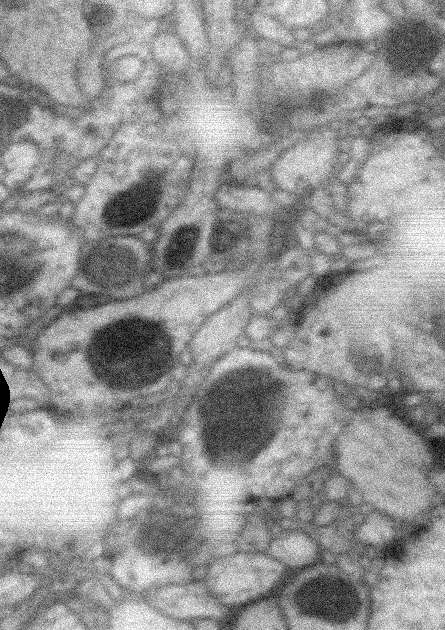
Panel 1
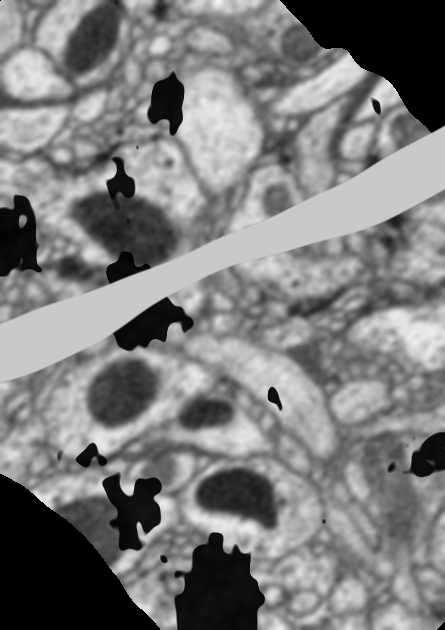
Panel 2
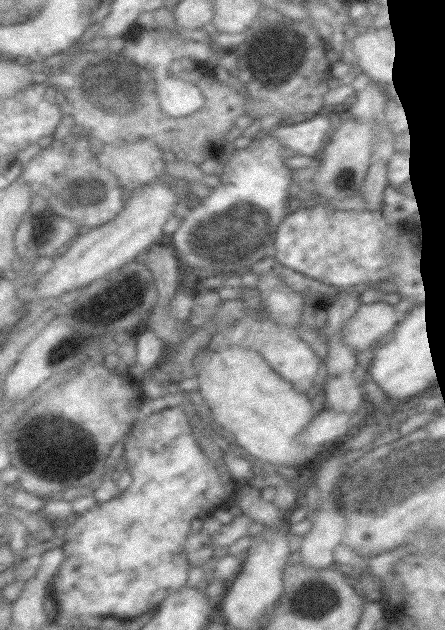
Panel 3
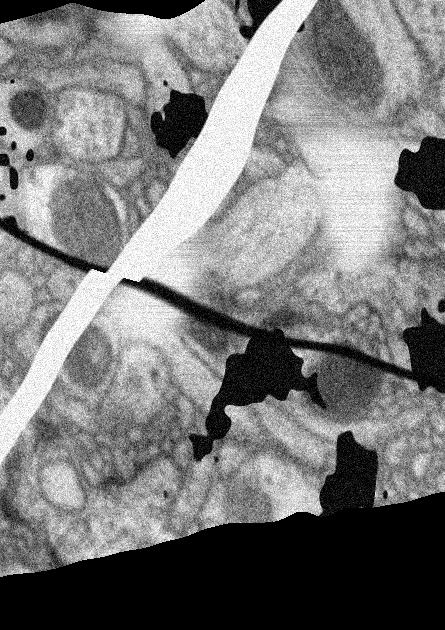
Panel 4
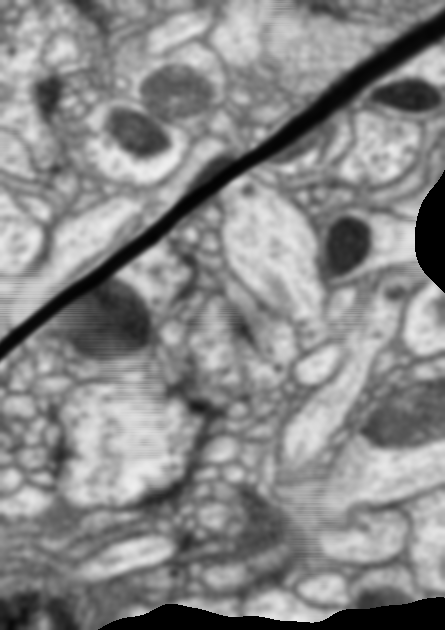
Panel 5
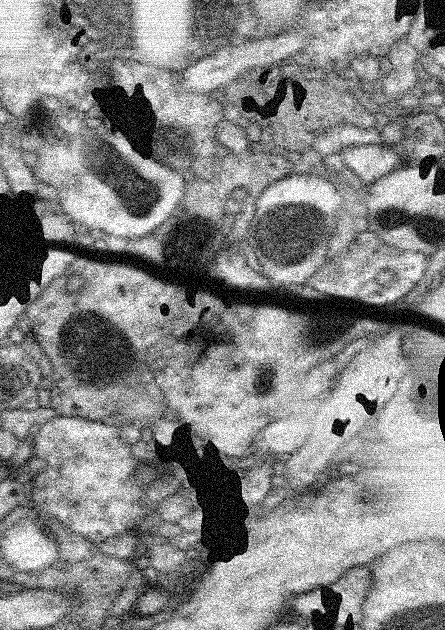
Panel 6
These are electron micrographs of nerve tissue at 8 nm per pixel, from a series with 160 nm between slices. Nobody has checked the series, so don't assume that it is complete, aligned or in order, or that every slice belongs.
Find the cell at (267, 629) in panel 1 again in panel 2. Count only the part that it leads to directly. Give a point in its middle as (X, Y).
(27, 75)

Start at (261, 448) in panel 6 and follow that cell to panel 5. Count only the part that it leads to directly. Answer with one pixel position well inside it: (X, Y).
(312, 371)

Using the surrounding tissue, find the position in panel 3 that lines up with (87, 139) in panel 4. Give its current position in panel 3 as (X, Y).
(305, 239)

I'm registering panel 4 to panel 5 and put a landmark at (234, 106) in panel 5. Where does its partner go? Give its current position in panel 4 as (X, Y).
(57, 292)

